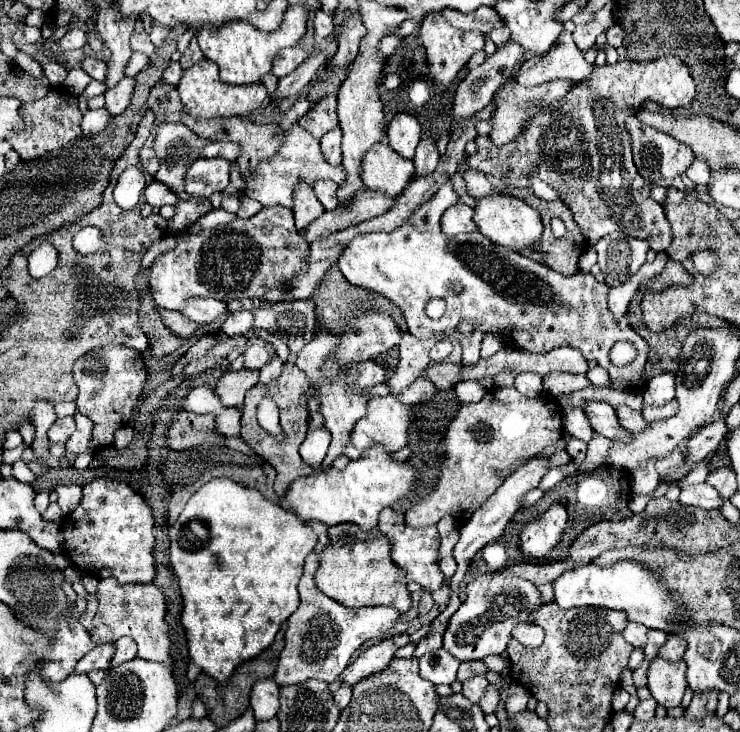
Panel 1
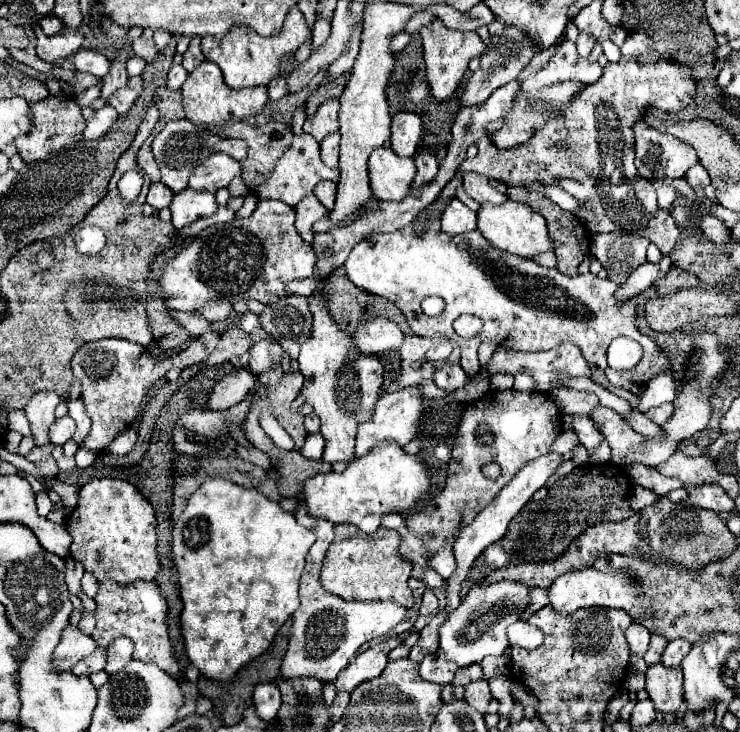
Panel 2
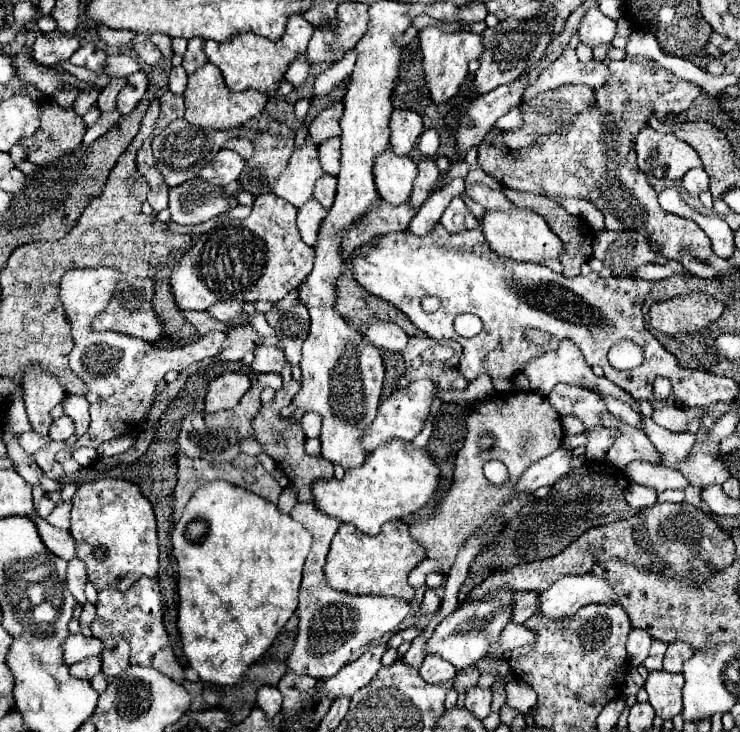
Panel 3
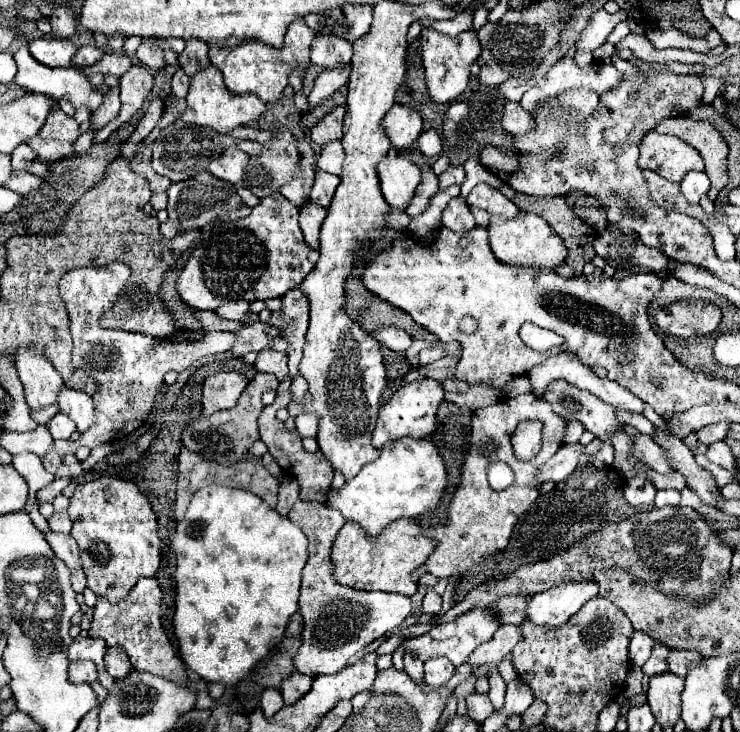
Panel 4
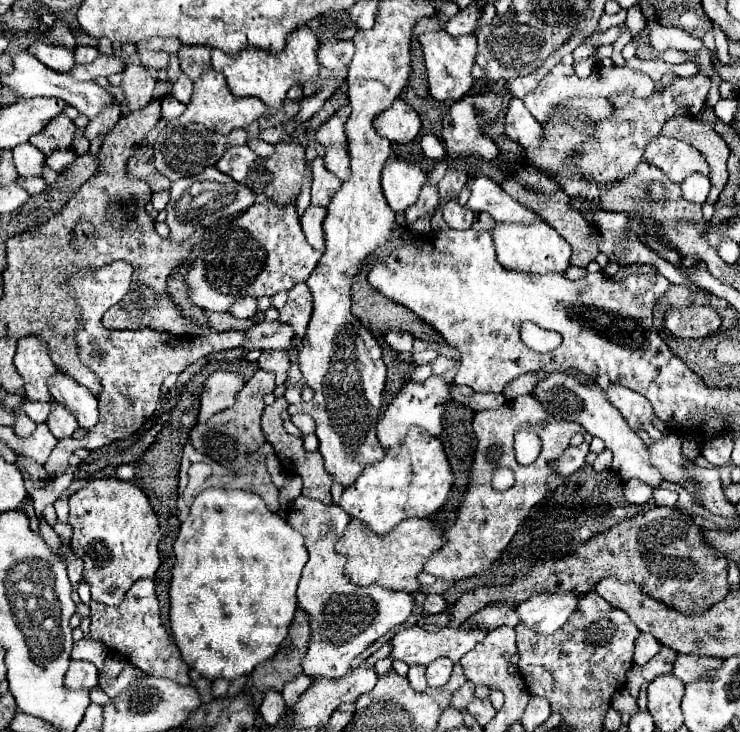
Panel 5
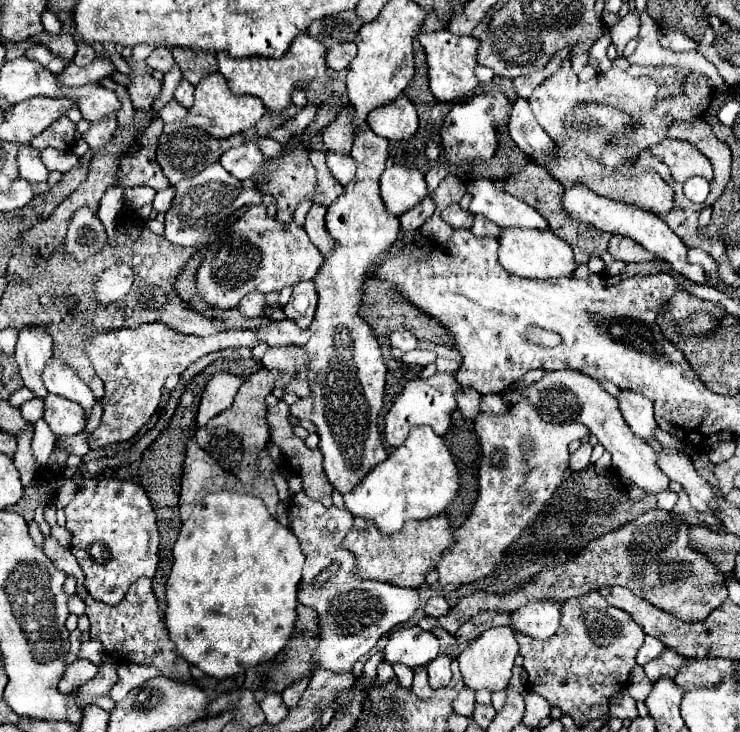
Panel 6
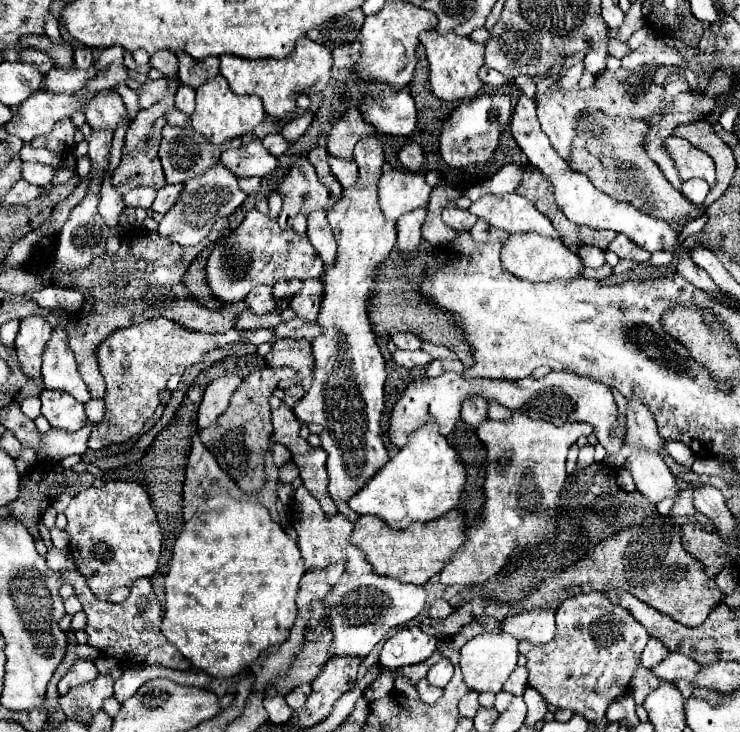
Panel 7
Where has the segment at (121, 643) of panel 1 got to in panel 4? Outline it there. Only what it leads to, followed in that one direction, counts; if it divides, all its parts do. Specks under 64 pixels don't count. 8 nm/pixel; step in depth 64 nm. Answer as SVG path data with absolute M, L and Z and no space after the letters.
M112 646L106 650L104 666L112 678L124 678L132 670L132 666L128 662L128 654L124 652L122 646Z

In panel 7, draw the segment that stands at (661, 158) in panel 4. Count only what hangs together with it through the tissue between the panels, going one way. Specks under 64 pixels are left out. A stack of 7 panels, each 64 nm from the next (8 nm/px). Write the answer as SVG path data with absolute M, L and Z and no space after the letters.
M666 138L664 148L668 156L674 160L674 166L678 170L678 178L690 180L690 178L704 178L710 186L714 184L714 162L706 152L700 152L684 138Z

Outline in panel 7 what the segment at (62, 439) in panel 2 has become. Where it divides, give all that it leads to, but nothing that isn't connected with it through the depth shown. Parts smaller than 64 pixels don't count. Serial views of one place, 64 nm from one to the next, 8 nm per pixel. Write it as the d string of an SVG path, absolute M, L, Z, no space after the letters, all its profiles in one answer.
M44 390L40 394L42 400L42 416L50 422L52 428L66 430L66 432L78 432L86 424L86 412L84 404L72 400L72 396L64 392L48 392Z

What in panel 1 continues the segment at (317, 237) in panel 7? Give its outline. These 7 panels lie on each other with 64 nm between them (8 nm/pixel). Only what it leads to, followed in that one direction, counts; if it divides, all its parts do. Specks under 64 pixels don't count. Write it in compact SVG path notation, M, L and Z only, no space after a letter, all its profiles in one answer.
M300 180L294 188L292 210L294 210L294 216L296 216L296 228L298 230L306 228L312 220L316 220L324 212L324 206L316 200L312 186L306 180Z

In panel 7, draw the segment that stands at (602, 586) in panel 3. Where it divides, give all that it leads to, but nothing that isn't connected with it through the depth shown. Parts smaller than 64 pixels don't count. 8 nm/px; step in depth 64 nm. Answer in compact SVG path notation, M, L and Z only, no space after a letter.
M532 608L522 614L508 616L502 622L502 630L516 640L528 640L532 644L546 644L556 632L556 610Z

